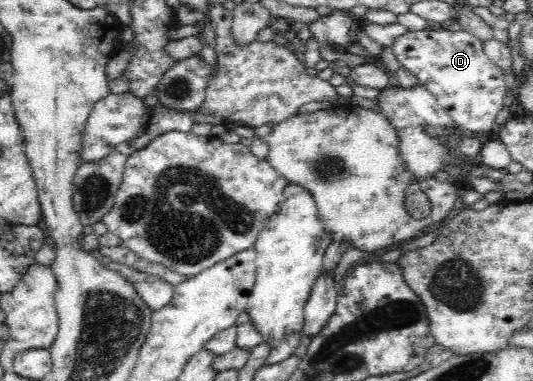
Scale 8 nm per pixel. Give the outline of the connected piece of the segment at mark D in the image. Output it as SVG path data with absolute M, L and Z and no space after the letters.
M425 28L419 31L407 31L403 36L398 36L390 47L391 54L396 56L396 61L401 62L403 67L415 74L419 85L423 85L435 95L455 124L469 132L479 134L479 132L489 132L493 128L495 116L504 107L503 98L508 92L507 84L503 79L505 72L485 54L483 43L481 39L463 29L451 31L445 28L438 30Z

